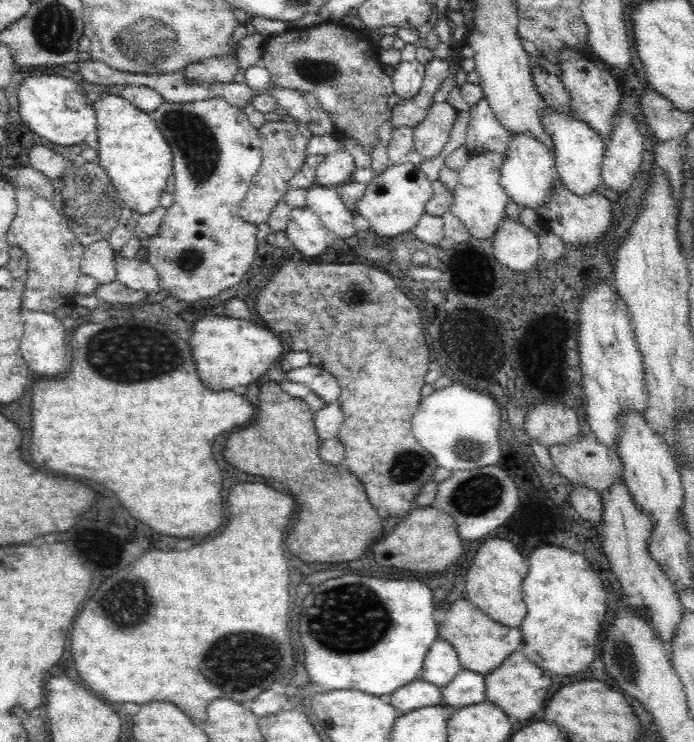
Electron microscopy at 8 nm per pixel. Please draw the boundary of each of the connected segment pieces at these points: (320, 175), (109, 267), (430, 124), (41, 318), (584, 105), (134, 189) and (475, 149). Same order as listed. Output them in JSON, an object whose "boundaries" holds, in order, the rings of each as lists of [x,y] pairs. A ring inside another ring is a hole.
{"boundaries":[[[[341,149],[331,152],[316,167],[315,186],[335,187],[347,183],[355,170],[352,156]]],[[[102,239],[85,247],[80,263],[81,274],[95,278],[101,285],[116,278],[114,254],[107,239]]],[[[447,101],[433,103],[426,118],[413,130],[414,151],[426,160],[438,157],[446,143],[456,122],[456,113]]],[[[21,310],[24,336],[20,352],[28,366],[38,374],[62,374],[66,370],[66,358],[70,350],[64,336],[67,329],[54,313]]],[[[564,48],[560,54],[559,78],[566,89],[569,98],[569,107],[580,121],[586,122],[588,127],[598,132],[604,140],[608,140],[613,134],[613,116],[620,111],[621,87],[616,77],[606,70],[606,64],[600,60],[588,59],[582,52],[576,52],[573,48]]],[[[104,93],[100,96],[100,99],[92,102],[92,107],[97,119],[96,131],[98,145],[100,145],[97,150],[99,164],[117,188],[119,197],[123,202],[122,208],[128,207],[142,215],[152,212],[159,205],[158,200],[160,200],[160,194],[164,192],[168,176],[173,173],[172,151],[161,130],[149,114],[138,109],[137,105],[133,105],[123,96]]],[[[483,96],[476,104],[472,104],[469,113],[470,124],[464,144],[468,151],[474,154],[492,151],[506,155],[511,138],[510,131],[502,127],[486,97]]]]}

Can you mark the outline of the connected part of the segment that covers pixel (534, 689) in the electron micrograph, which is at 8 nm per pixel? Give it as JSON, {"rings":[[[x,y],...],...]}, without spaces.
{"rings":[[[518,649],[512,652],[496,669],[485,675],[485,696],[486,700],[498,705],[502,711],[510,716],[516,716],[516,720],[528,720],[538,712],[546,700],[548,688],[552,680],[548,674],[544,676],[544,671],[540,670]]]}

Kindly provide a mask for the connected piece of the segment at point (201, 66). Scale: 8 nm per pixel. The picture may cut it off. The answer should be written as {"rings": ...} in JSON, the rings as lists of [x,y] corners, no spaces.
{"rings":[[[230,56],[211,58],[203,60],[201,63],[189,64],[182,75],[186,83],[229,83],[234,80],[238,71],[237,57]]]}

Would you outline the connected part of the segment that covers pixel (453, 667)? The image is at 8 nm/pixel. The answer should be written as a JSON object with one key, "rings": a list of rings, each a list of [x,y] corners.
{"rings":[[[437,637],[428,649],[419,678],[443,687],[462,670],[453,645]]]}

